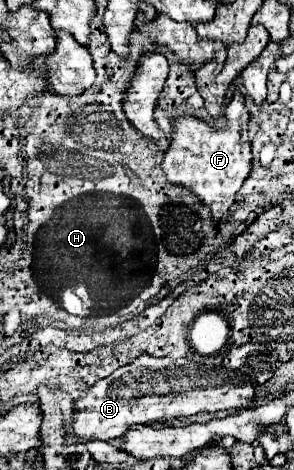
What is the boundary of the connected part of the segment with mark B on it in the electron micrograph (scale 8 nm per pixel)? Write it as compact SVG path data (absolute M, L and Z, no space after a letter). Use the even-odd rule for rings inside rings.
M142 354L132 364L118 368L114 374L110 374L104 380L98 380L74 402L72 436L78 438L78 442L114 440L124 436L124 430L128 430L128 426L152 424L154 420L164 420L166 416L192 416L202 410L218 412L218 410L230 410L230 408L254 408L252 402L256 400L256 394L254 394L252 382L254 380L250 380L246 374L228 370L226 366L206 366L196 358L172 360L172 358L152 358Z

